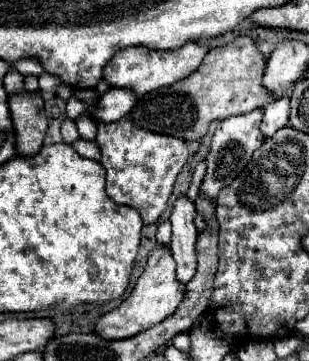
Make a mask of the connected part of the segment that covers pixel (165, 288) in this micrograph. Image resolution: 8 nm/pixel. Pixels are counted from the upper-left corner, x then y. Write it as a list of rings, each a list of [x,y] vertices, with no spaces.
[[[159,244],[151,250],[147,266],[145,266],[143,274],[139,276],[129,298],[125,298],[121,302],[121,306],[117,306],[113,312],[107,312],[97,322],[95,332],[105,340],[121,340],[121,338],[135,336],[135,334],[163,322],[167,316],[171,316],[175,312],[175,308],[179,306],[179,302],[183,300],[183,294],[185,294],[185,288],[175,276],[175,260],[169,254],[169,246]]]

